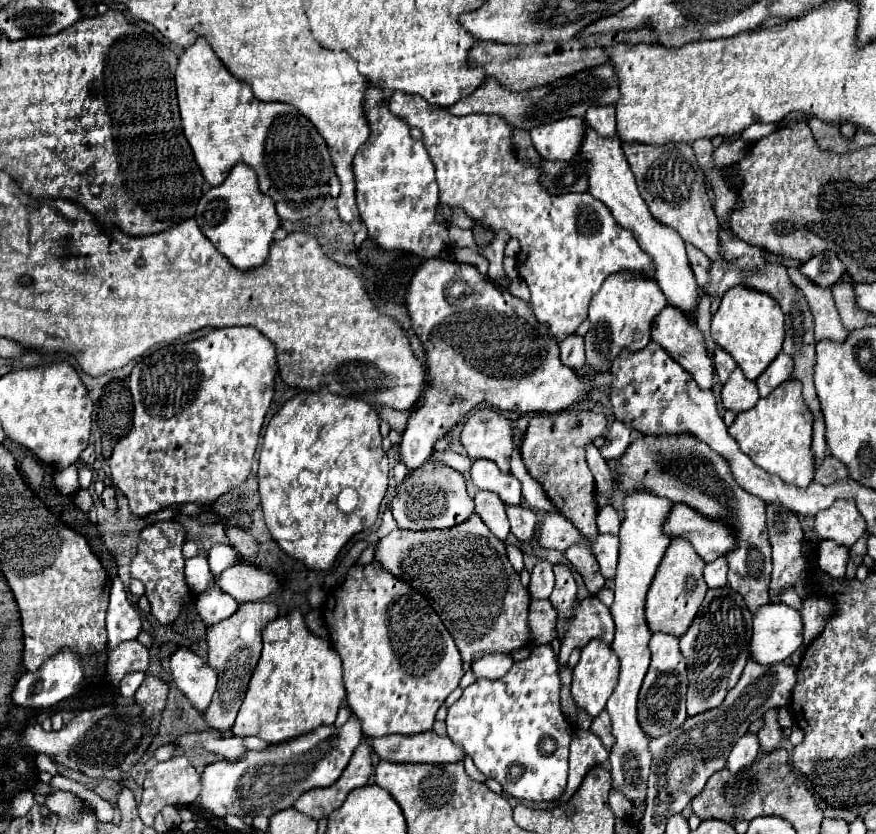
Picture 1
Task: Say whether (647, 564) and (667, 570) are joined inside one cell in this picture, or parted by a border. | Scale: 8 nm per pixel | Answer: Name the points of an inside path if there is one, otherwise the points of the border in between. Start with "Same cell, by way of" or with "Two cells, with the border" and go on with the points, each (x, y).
Two cells, with the border (646, 621), (646, 595), (671, 540)

